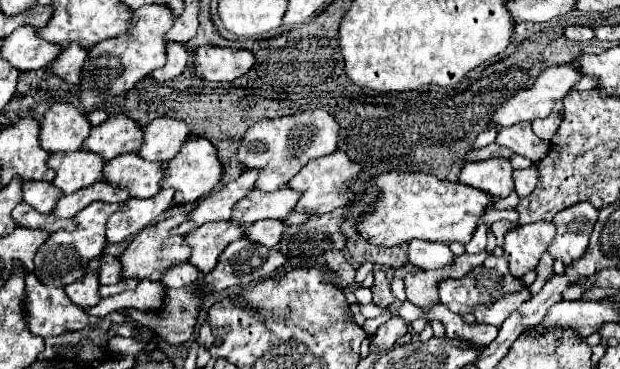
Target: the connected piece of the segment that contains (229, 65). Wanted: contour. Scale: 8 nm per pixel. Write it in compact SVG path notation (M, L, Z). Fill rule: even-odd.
M202 46L194 54L196 72L210 82L232 82L244 76L254 64L256 56L250 50Z

